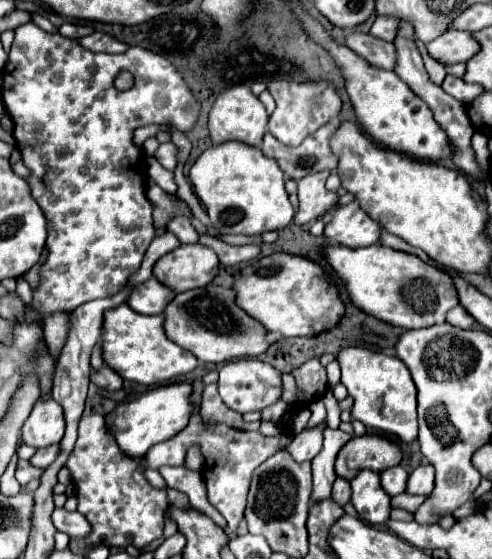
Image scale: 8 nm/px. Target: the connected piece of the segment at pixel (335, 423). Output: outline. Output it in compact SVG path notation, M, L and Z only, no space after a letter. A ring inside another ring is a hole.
M327 390L327 392L325 392L323 403L327 410L326 420L328 427L338 428L341 423L341 409L339 408L338 400L335 400L335 396L331 394L331 390Z

